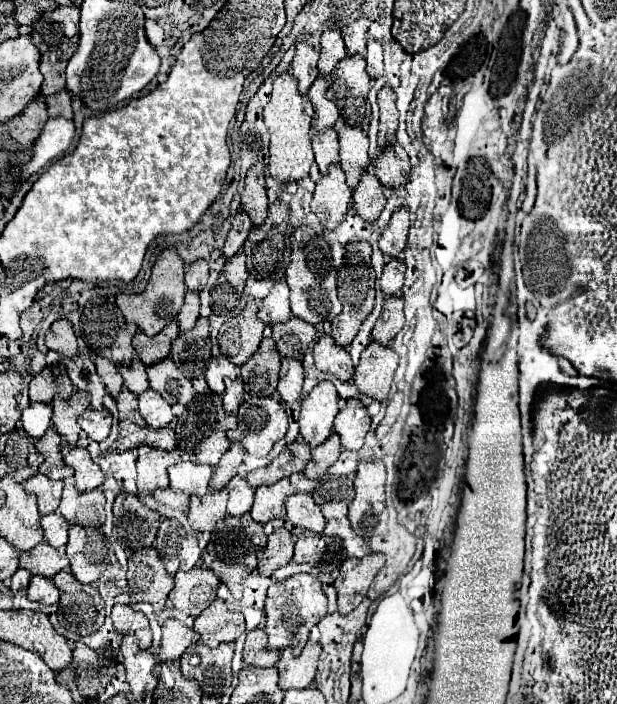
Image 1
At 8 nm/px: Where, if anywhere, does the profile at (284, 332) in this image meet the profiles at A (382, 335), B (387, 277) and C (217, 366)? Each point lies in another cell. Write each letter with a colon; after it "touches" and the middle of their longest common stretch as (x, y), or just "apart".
A: apart
B: apart
C: apart

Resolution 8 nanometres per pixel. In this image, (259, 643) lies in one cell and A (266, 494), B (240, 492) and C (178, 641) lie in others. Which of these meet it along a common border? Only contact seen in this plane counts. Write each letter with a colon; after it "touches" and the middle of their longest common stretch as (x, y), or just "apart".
A: apart
B: apart
C: apart

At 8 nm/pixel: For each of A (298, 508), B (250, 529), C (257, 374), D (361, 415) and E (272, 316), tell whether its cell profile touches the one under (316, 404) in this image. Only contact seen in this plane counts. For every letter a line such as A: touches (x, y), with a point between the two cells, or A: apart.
A: apart
B: apart
C: apart
D: touches (335, 418)
E: apart

